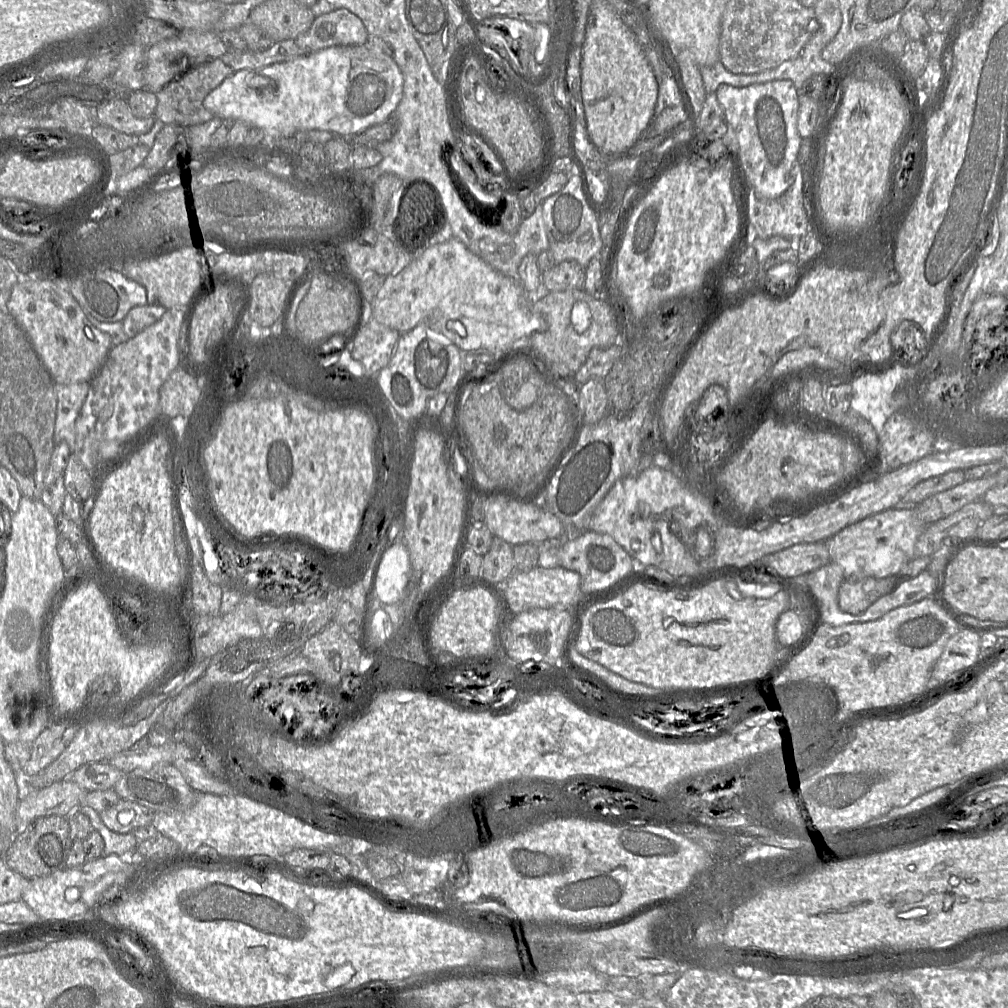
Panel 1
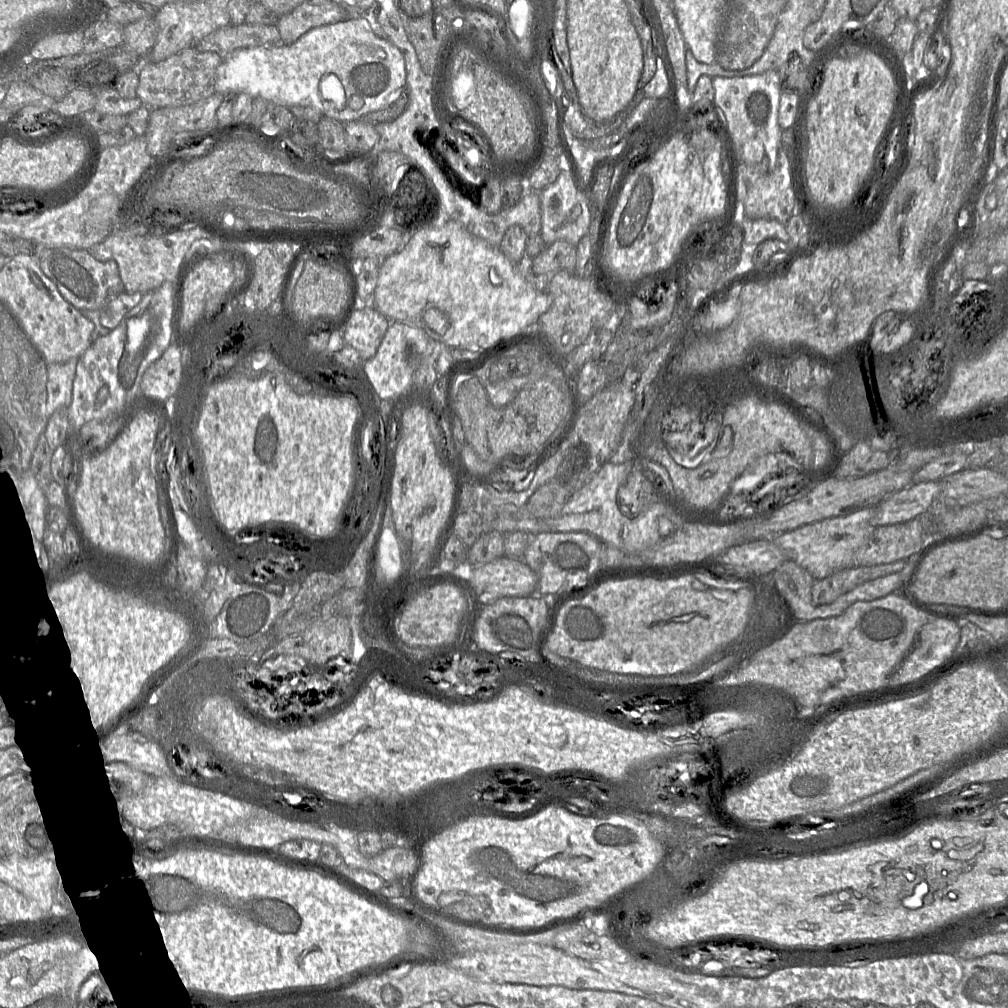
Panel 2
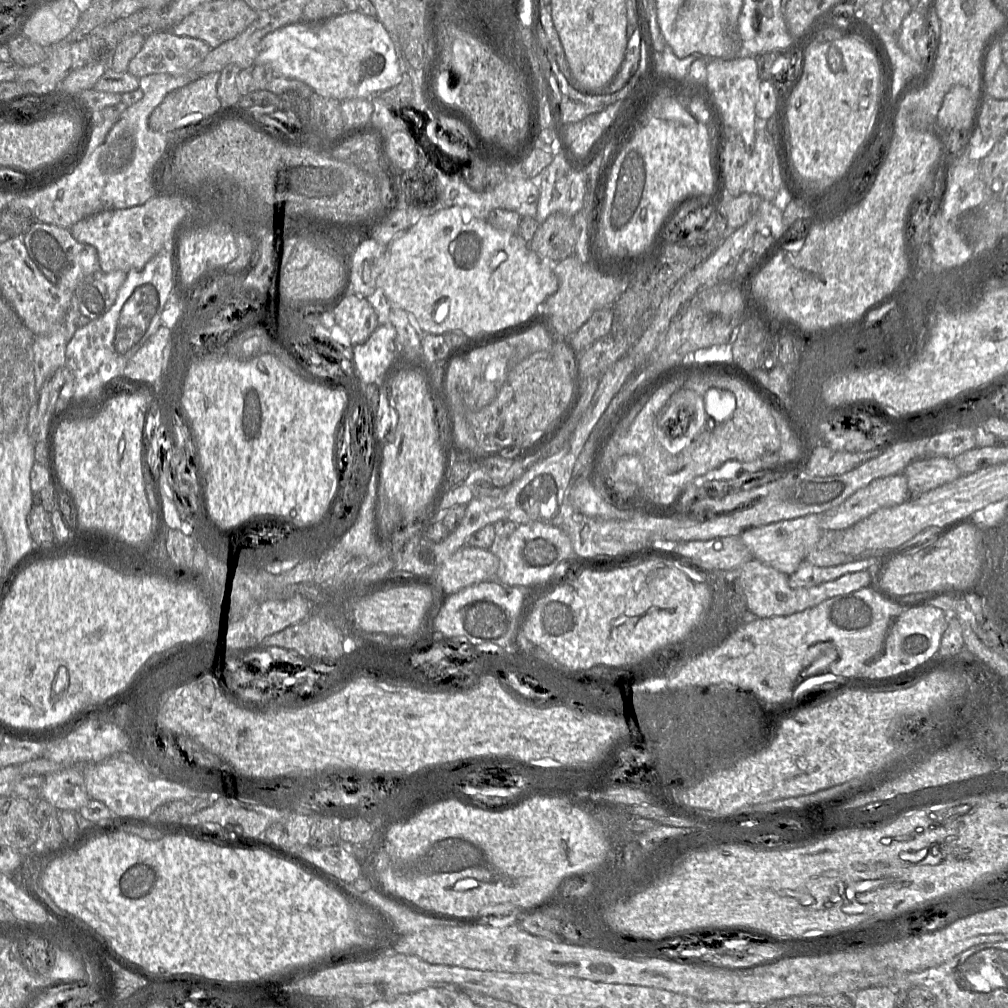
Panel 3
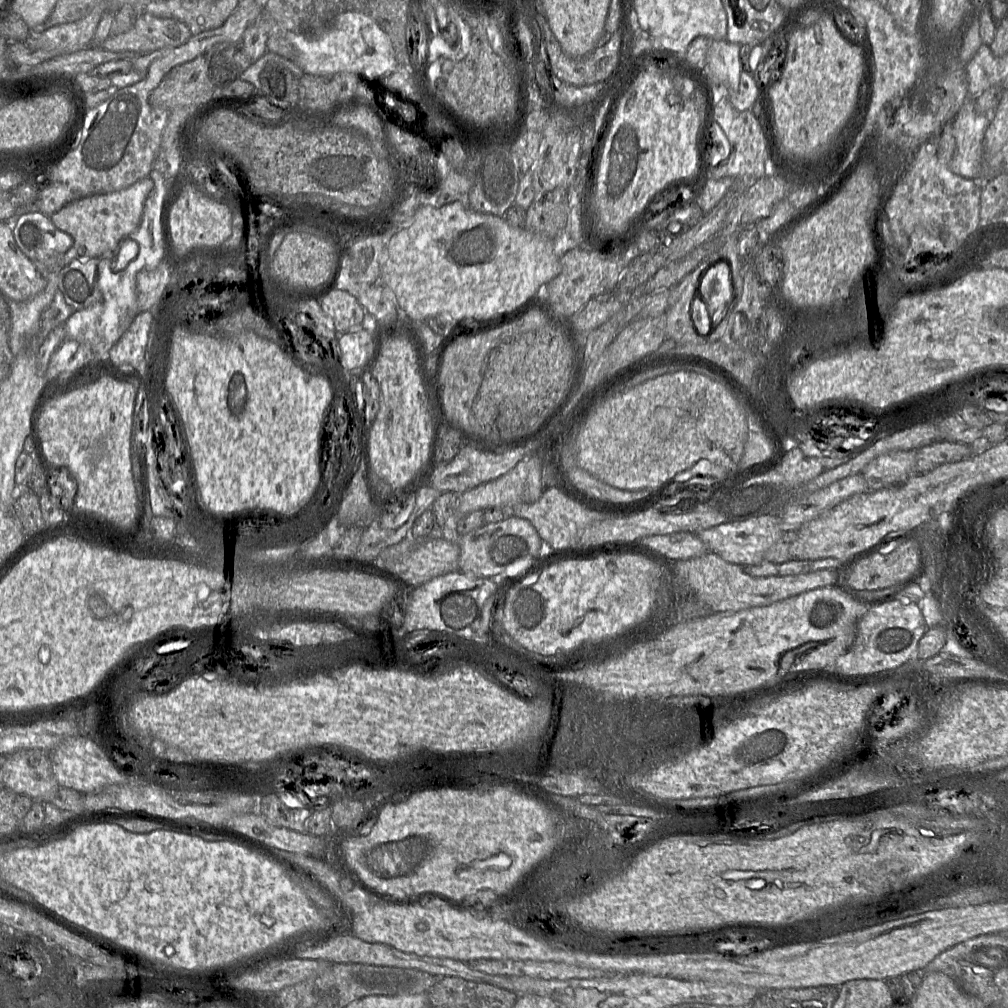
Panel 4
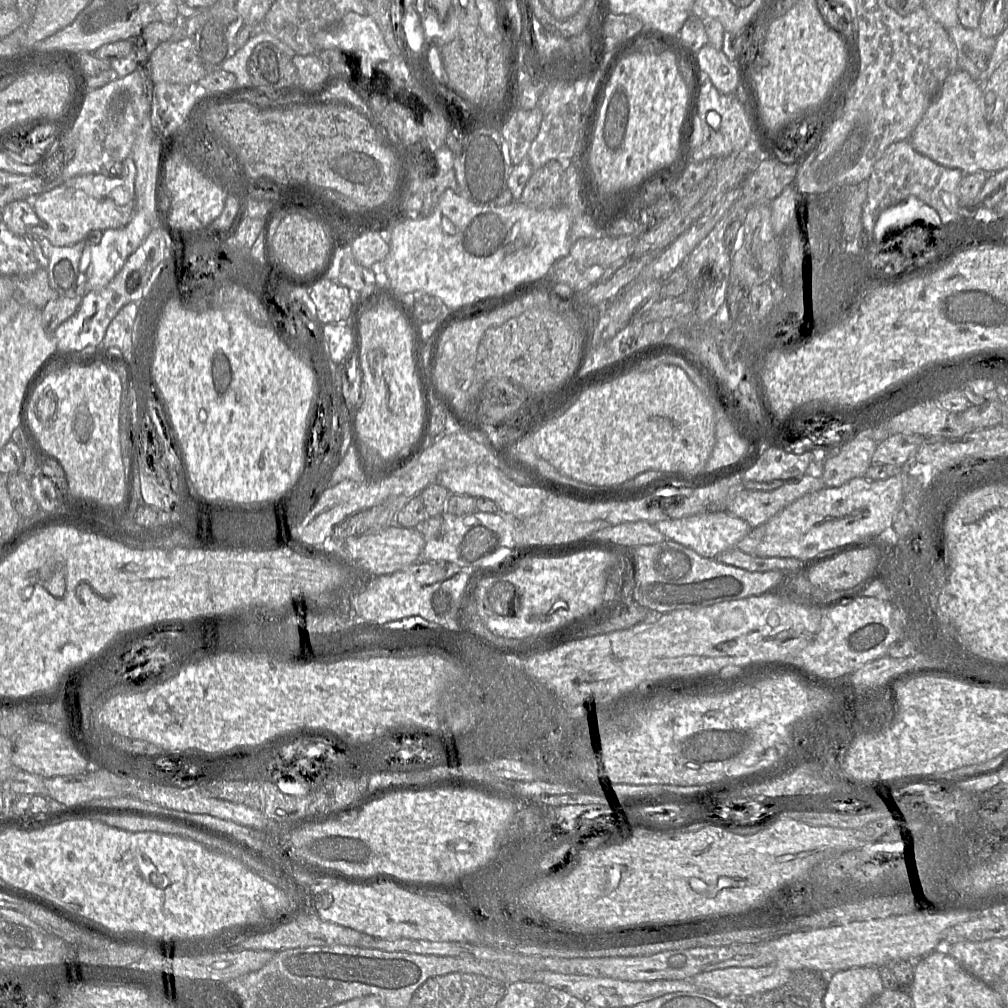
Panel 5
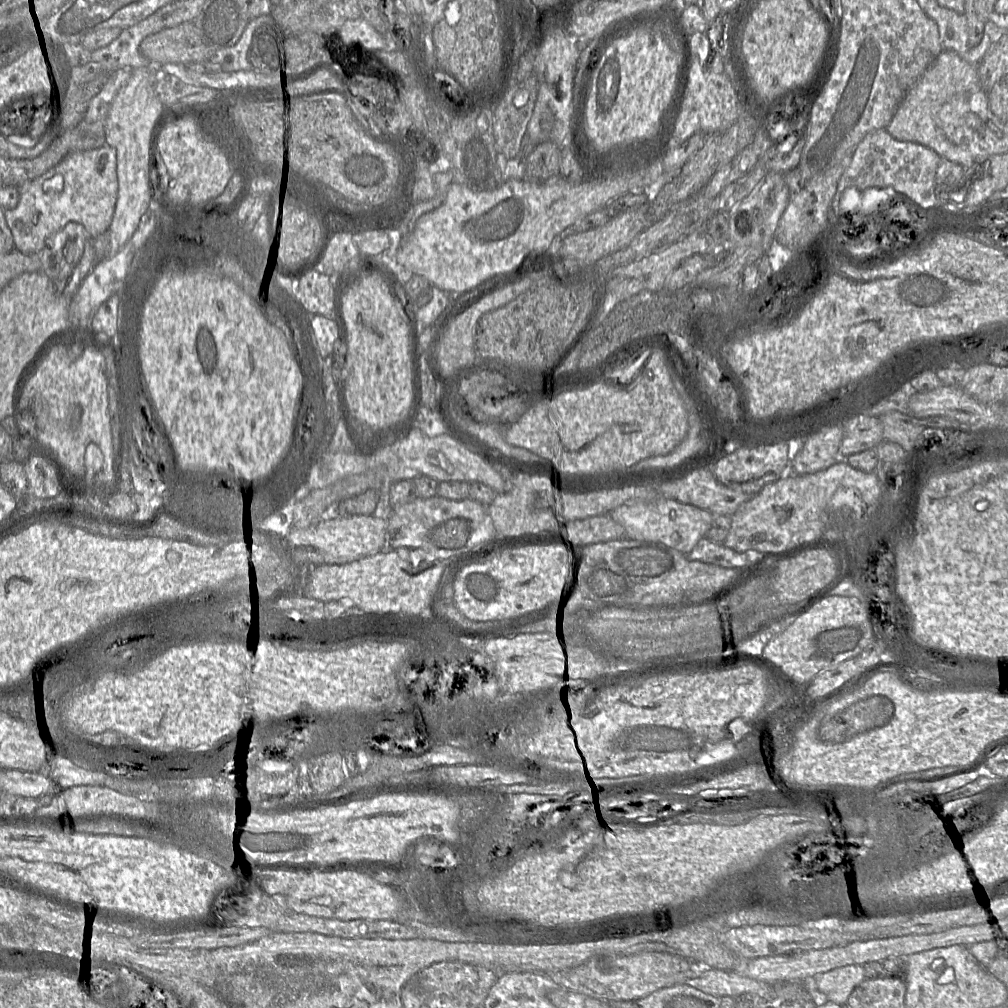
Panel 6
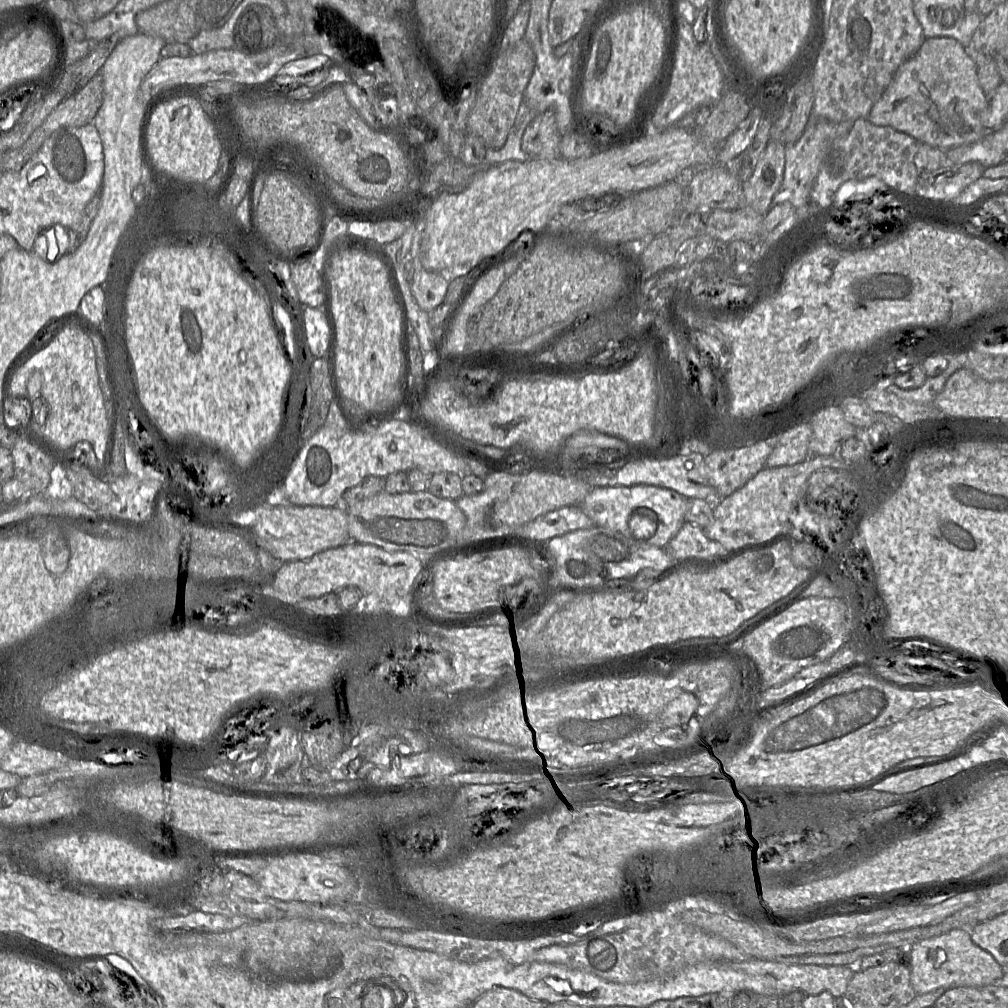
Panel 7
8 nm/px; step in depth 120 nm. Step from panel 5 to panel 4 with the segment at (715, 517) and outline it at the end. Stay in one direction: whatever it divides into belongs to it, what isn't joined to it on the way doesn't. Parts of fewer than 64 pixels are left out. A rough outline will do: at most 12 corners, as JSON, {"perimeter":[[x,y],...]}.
{"perimeter":[[779,515],[723,523],[697,536],[710,552],[757,565],[786,533]]}

